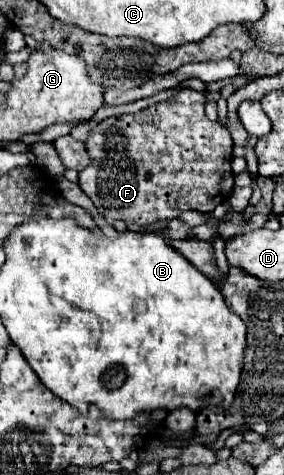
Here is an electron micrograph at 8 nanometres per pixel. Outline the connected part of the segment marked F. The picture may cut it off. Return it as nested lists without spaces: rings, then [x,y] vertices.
[[[183,87],[167,101],[161,101],[137,113],[105,119],[91,131],[85,147],[91,155],[91,165],[79,173],[79,187],[89,195],[99,215],[109,225],[123,221],[127,227],[147,227],[157,221],[175,219],[189,209],[211,213],[217,205],[229,199],[233,189],[233,139],[225,125],[207,119],[205,93],[193,91],[189,87]]]

